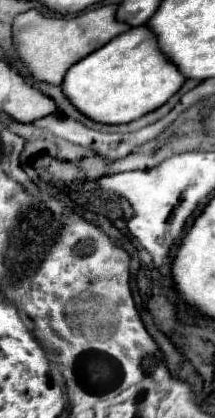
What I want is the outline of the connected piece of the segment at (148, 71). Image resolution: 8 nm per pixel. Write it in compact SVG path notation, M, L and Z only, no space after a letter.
M139 26L113 38L107 46L95 50L81 62L75 62L61 82L61 92L93 122L127 124L163 106L183 82L185 78L179 70L175 70L167 58L161 58L153 34L145 26Z

